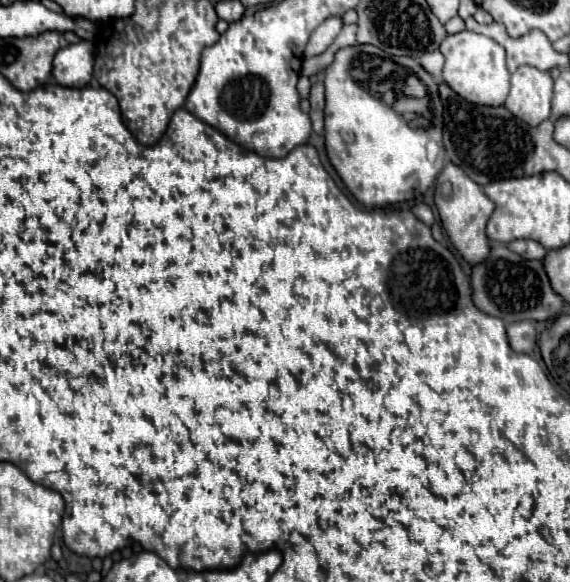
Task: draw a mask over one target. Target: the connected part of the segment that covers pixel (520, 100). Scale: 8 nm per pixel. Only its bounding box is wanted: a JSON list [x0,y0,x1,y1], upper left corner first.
[505,66,553,126]

